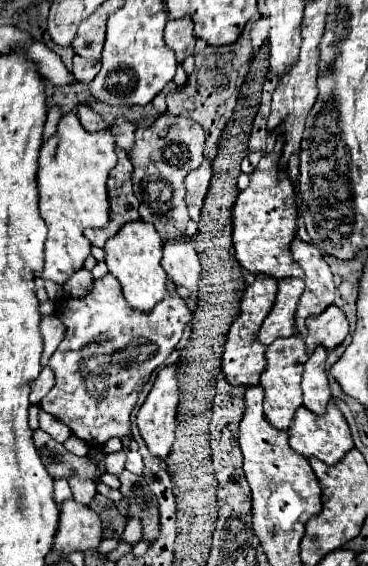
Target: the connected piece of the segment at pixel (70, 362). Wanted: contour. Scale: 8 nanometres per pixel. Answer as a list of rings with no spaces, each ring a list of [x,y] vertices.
[[[105,274],[103,278],[93,280],[93,288],[87,296],[61,300],[57,316],[65,324],[67,332],[59,348],[49,358],[49,366],[55,372],[55,386],[41,400],[41,410],[67,424],[71,432],[89,446],[103,446],[109,438],[131,438],[129,414],[143,384],[149,380],[155,368],[163,366],[165,358],[179,342],[185,324],[191,320],[191,312],[185,300],[177,292],[173,292],[167,294],[151,312],[137,312],[125,302],[117,278]]]

